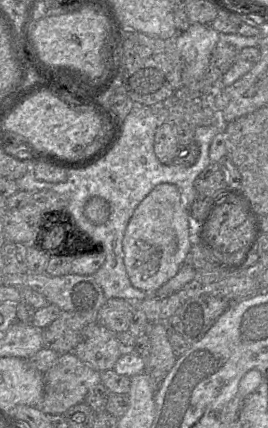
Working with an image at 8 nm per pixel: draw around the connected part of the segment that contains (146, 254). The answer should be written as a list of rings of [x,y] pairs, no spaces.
[[[171,183],[155,186],[136,207],[123,237],[124,265],[131,284],[146,293],[154,293],[188,262],[195,236],[196,229],[194,231],[191,215],[182,203],[178,187]]]

